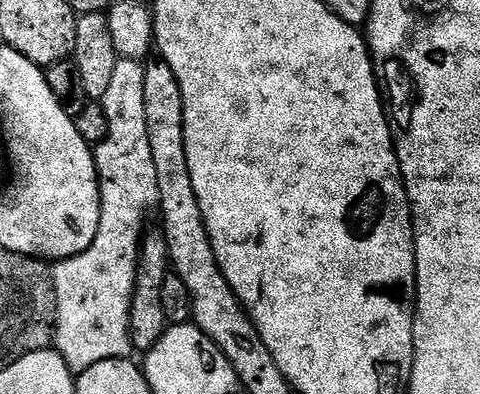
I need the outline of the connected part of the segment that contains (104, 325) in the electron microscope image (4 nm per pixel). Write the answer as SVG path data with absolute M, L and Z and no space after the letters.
M116 58L109 90L101 101L107 118L107 135L94 148L95 168L99 174L101 219L93 245L77 257L60 259L51 267L51 280L57 297L54 350L58 351L72 373L93 369L97 361L125 359L132 354L131 298L135 292L135 274L139 264L139 244L145 234L143 222L159 205L157 168L153 166L153 149L149 149L149 129L145 125L145 67L138 59Z

